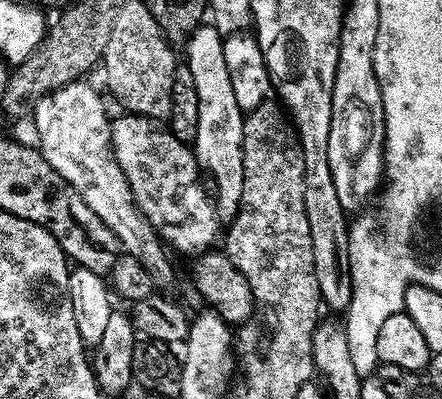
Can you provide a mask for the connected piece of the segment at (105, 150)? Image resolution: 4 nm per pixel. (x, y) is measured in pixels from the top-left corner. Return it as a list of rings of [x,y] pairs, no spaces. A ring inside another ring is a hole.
[[[72,81],[58,91],[44,95],[32,108],[32,119],[38,130],[40,151],[46,162],[74,186],[86,206],[112,230],[123,253],[141,263],[150,274],[155,289],[166,292],[178,277],[164,250],[156,228],[140,212],[132,198],[125,174],[112,156],[111,121],[95,88],[89,81]]]

